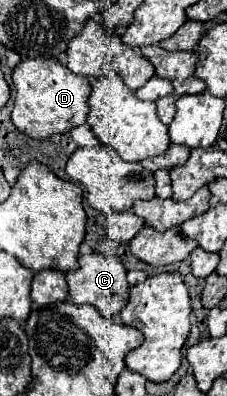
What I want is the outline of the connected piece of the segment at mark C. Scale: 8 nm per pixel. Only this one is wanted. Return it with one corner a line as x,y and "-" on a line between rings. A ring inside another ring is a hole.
103,254
79,256
79,270
67,274
69,298
75,304
91,304
105,318
117,320
119,312
129,302
129,284
127,284
125,276
127,276
127,268
115,258
109,258
109,256
103,256

